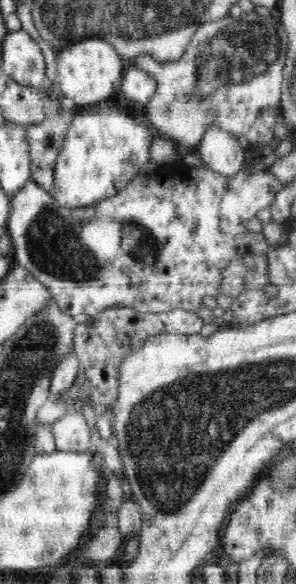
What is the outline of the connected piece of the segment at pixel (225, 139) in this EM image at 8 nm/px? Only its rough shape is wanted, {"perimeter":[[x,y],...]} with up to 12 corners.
{"perimeter":[[210,125],[196,151],[225,178],[245,163],[237,136]]}

